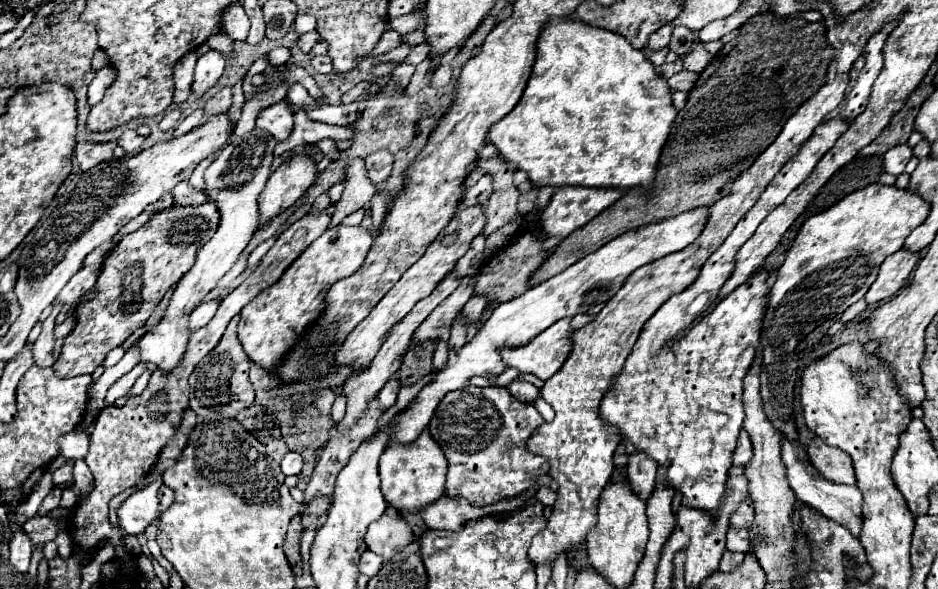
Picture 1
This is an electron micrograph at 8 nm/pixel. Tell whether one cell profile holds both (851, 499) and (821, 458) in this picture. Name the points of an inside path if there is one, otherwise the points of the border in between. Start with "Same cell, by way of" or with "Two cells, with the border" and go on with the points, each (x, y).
Two cells, with the border (806, 448), (807, 459), (820, 474), (824, 475), (826, 480), (831, 480), (838, 484), (857, 485)

